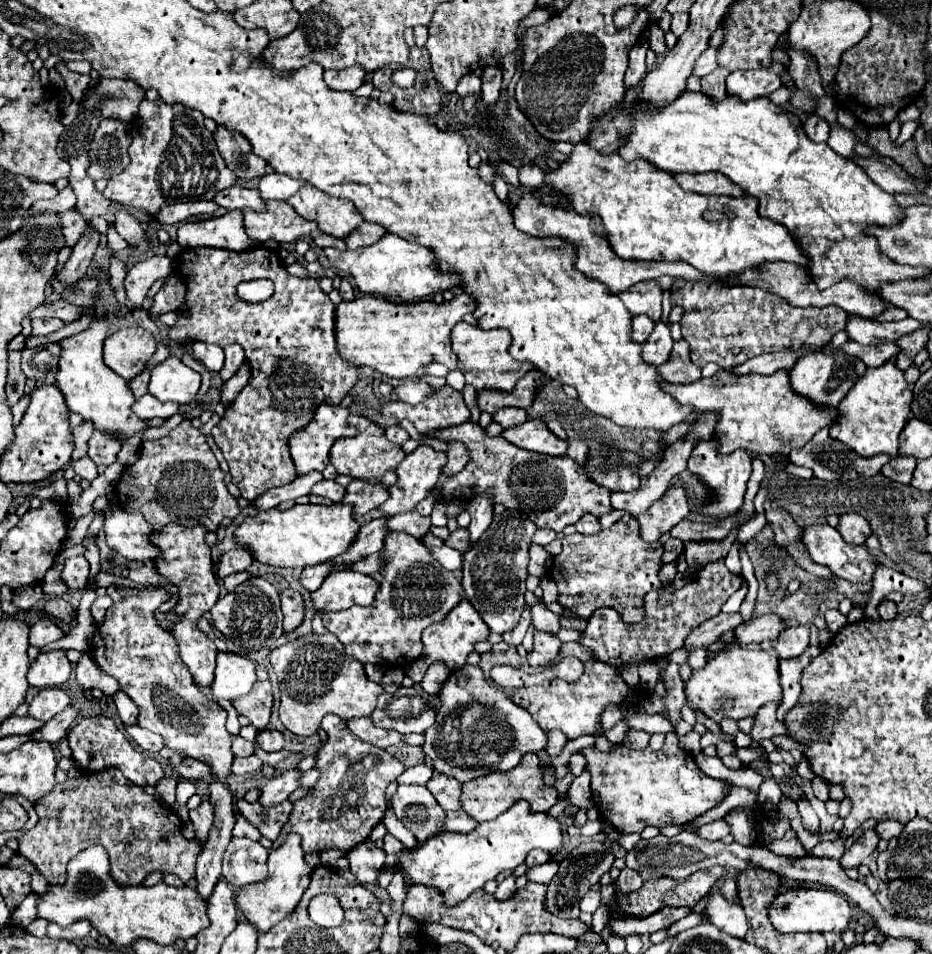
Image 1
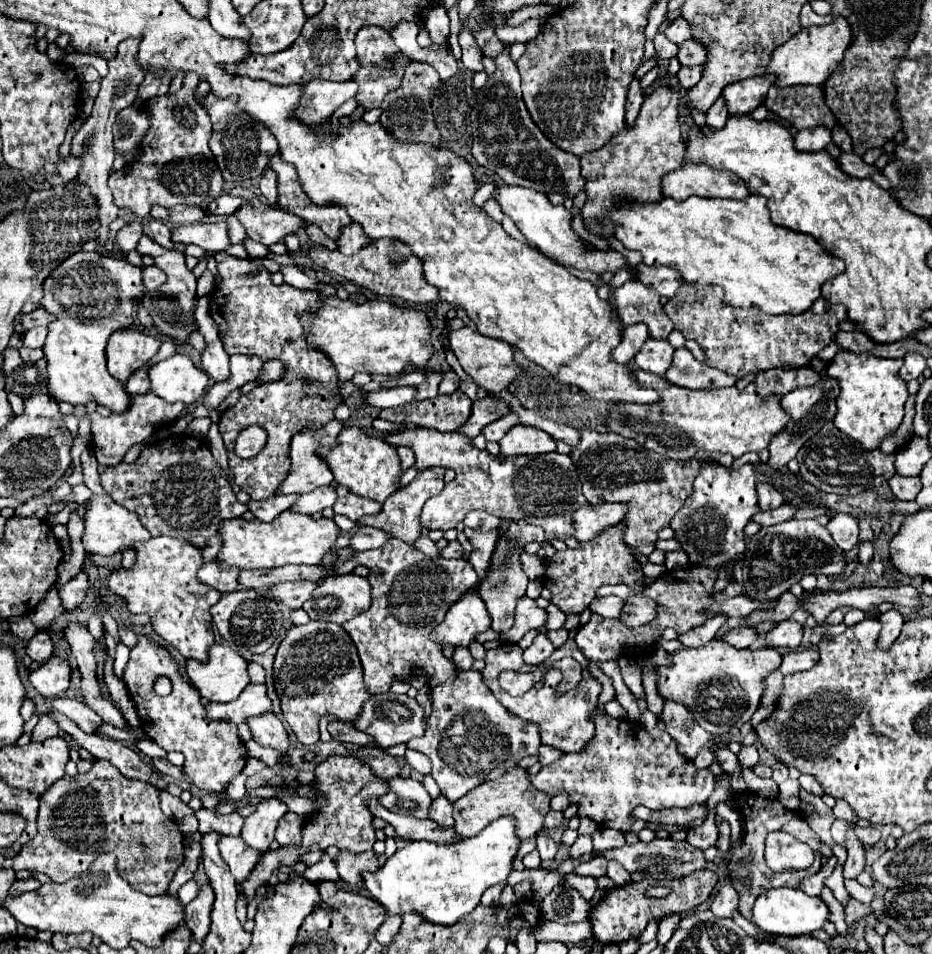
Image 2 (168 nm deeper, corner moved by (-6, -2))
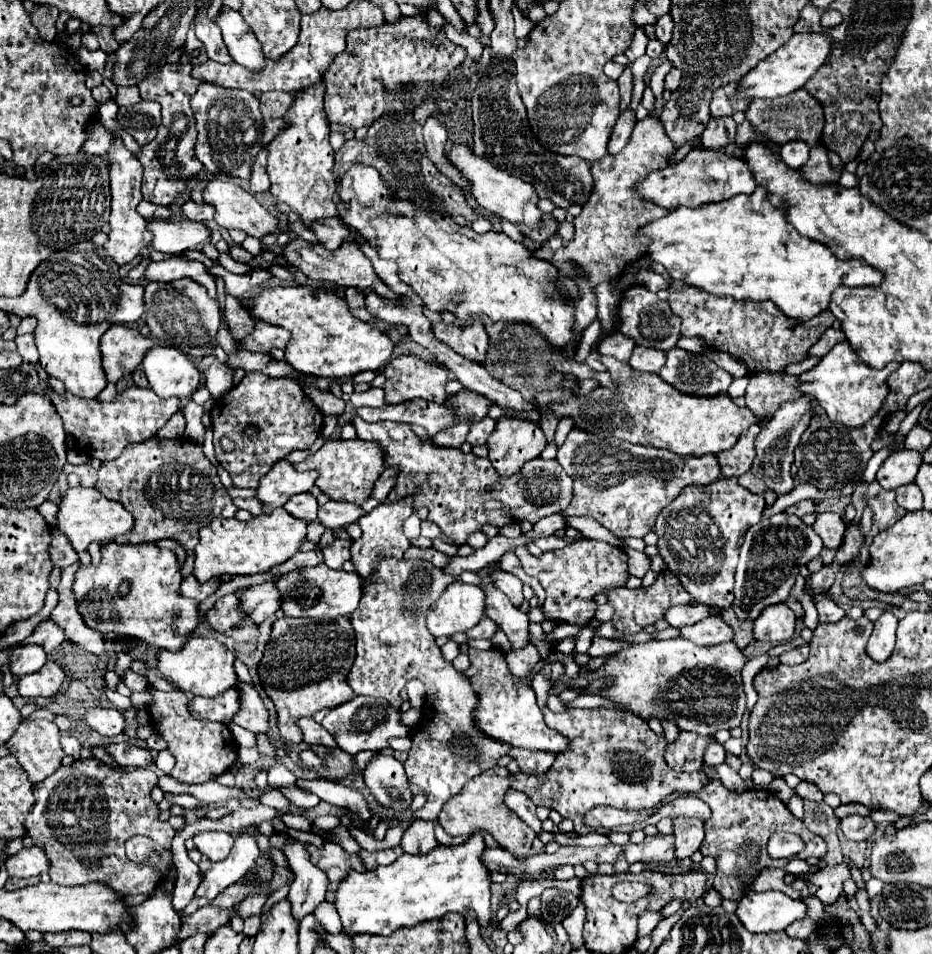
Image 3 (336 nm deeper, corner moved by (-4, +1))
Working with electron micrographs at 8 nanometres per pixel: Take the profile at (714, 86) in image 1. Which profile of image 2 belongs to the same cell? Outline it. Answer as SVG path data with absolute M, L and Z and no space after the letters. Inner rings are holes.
M719 98L719 100L711 106L711 110L707 112L707 128L711 128L711 130L721 130L721 128L725 126L727 118L729 118L729 112L727 112L727 108L725 108L723 98Z

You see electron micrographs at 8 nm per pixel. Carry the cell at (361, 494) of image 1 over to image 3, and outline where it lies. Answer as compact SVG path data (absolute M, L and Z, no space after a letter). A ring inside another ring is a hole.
M327 501L319 507L319 519L327 529L343 527L347 523L357 521L365 511L361 507L353 507L353 503L341 503L341 501Z

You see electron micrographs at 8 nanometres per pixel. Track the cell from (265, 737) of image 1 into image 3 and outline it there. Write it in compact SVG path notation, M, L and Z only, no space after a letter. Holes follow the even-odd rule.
M237 681L237 689L241 691L241 711L237 711L233 723L253 733L269 733L269 711L265 709L257 689L241 681Z

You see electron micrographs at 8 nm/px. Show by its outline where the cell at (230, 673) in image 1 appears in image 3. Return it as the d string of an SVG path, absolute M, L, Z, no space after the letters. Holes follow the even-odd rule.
M191 637L189 643L185 643L185 649L181 651L161 651L157 655L159 659L159 671L177 687L201 695L201 697L217 697L225 693L227 689L235 687L237 673L233 669L235 655L217 639L205 639L205 637Z

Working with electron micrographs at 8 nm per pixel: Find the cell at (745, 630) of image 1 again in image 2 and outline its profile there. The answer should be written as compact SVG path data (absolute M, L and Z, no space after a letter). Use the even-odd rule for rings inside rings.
M737 626L737 628L729 628L723 636L721 636L723 642L729 642L733 648L749 648L757 642L757 632L753 628L743 628L743 626Z

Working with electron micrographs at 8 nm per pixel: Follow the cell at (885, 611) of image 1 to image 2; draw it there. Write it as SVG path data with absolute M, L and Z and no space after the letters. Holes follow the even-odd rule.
M891 608L891 610L883 612L883 614L879 616L879 620L881 620L881 624L883 624L883 630L881 630L881 634L879 634L877 646L879 646L881 650L887 650L887 648L897 640L899 632L901 632L903 616L901 616L897 610Z

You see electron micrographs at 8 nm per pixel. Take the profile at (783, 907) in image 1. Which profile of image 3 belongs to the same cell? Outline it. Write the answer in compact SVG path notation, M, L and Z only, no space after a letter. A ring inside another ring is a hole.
M751 891L739 901L737 917L751 933L785 931L791 923L807 917L807 905L801 899L791 899L781 891Z

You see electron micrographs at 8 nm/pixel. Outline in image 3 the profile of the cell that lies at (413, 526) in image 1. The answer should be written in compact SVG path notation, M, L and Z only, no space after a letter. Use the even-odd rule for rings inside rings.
M335 539L331 545L323 547L325 565L331 569L341 569L341 565L349 559L351 543L353 543L351 539Z

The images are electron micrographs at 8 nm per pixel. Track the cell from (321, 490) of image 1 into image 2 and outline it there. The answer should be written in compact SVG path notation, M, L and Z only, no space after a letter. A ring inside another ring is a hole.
M321 486L309 494L303 494L295 506L291 506L293 512L299 512L299 514L317 514L317 512L323 512L325 508L331 508L337 500L337 494L331 486Z

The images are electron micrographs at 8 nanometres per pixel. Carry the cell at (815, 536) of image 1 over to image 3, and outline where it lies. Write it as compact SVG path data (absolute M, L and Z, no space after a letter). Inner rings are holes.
M779 513L749 527L735 573L733 611L739 619L757 619L767 605L783 603L795 585L795 577L799 575L799 561L809 563L813 557L821 555L821 549L821 537L797 515Z

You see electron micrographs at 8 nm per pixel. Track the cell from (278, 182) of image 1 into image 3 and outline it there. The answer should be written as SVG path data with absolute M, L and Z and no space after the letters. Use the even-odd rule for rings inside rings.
M253 163L253 175L251 175L249 185L251 185L251 193L263 193L263 191L271 189L271 181L269 181L265 165Z

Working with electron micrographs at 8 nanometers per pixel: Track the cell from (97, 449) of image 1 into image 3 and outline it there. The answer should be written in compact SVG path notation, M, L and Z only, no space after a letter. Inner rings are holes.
M137 385L117 395L115 401L111 403L99 403L95 399L79 399L69 393L65 393L65 397L59 397L51 389L47 389L45 393L55 403L59 417L65 423L65 431L77 439L79 449L87 451L89 457L99 461L117 459L129 443L141 443L153 437L171 419L171 415L175 415L181 409L181 401L177 397L161 399L153 389Z

